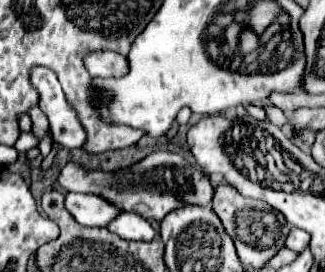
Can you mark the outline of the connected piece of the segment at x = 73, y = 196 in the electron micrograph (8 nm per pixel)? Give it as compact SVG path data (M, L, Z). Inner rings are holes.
M69 192L65 196L65 206L81 226L107 226L123 212L105 198L99 198L97 194L79 192Z

